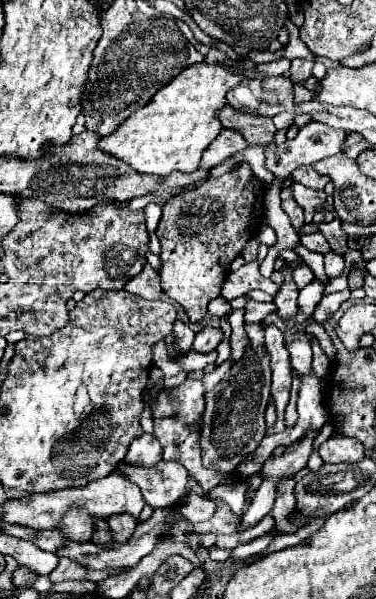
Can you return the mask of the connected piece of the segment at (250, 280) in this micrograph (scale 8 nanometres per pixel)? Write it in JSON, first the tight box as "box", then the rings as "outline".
{"box":[219,261,279,301],"outline":[[[257,261],[245,263],[237,271],[229,271],[229,275],[227,275],[227,279],[221,287],[219,297],[223,297],[225,301],[231,301],[235,297],[247,295],[251,289],[261,289],[269,295],[277,295],[277,291],[279,291],[279,285],[275,285],[271,279],[265,279],[259,273],[259,263]]]}

